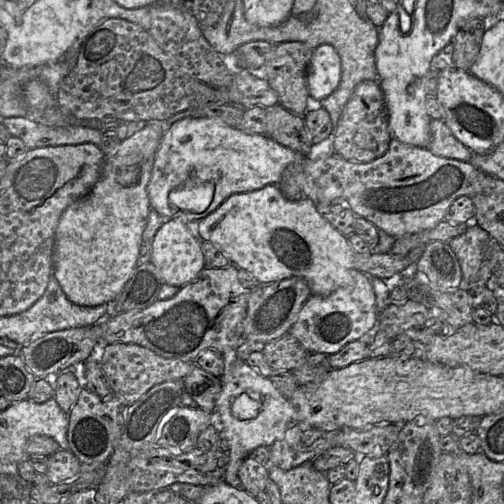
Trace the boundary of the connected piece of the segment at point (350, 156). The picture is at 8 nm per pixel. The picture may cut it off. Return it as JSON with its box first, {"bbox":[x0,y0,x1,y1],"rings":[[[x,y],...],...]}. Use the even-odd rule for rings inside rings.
{"bbox":[332,80,392,163],"rings":[[[370,80],[359,83],[344,106],[332,134],[335,154],[348,161],[368,163],[388,150],[392,138],[385,99],[379,83]]]}

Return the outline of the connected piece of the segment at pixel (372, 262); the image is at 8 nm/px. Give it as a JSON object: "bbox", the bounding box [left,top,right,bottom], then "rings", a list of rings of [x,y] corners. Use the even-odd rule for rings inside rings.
{"bbox":[198,185,411,296],"rings":[[[278,185],[236,193],[229,196],[218,208],[198,221],[200,239],[219,248],[231,264],[250,272],[260,284],[269,284],[290,277],[301,277],[309,285],[312,295],[326,296],[340,287],[353,283],[351,270],[355,269],[370,278],[389,278],[402,273],[411,263],[405,256],[392,253],[359,255],[355,253],[346,236],[342,235],[317,210],[310,199],[291,200],[284,196]]]}

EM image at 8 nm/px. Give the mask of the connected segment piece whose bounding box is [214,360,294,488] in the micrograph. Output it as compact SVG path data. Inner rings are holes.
M236 360L231 366L224 365L220 381L221 391L214 411L218 415L219 425L230 447L226 453L228 463L223 480L234 488L240 488L238 470L243 460L257 447L270 447L282 437L287 427L294 423L294 411L289 400L280 393L272 381L260 375L245 361Z

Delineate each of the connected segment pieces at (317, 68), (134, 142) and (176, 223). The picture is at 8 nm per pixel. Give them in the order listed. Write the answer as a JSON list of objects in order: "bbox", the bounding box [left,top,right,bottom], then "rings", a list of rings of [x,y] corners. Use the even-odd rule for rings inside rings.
[{"bbox":[307,44,341,103],"rings":[[[322,44],[313,49],[307,70],[307,87],[313,103],[329,96],[339,85],[341,60],[335,48]]]},{"bbox":[52,120,170,307],"rings":[[[149,120],[142,130],[123,140],[114,152],[105,156],[101,176],[92,190],[63,212],[55,231],[52,275],[73,304],[95,307],[112,302],[132,276],[151,209],[148,184],[155,155],[169,128],[170,125],[165,121]]]},{"bbox":[150,218,205,288],"rings":[[[172,218],[163,222],[152,240],[150,260],[157,268],[163,283],[181,288],[194,281],[205,268],[200,239],[196,238],[181,219]]]}]

